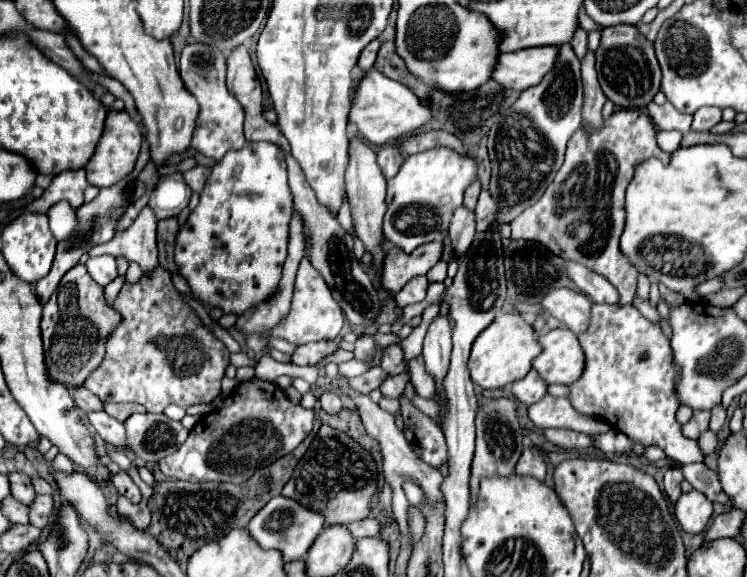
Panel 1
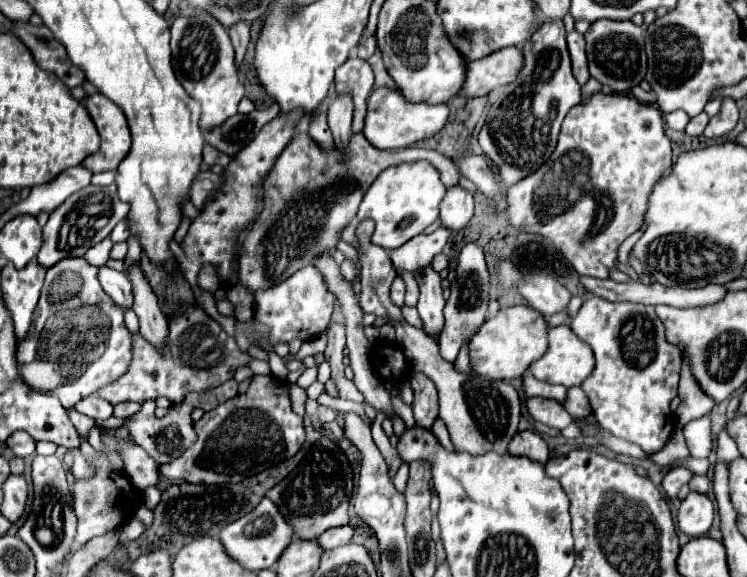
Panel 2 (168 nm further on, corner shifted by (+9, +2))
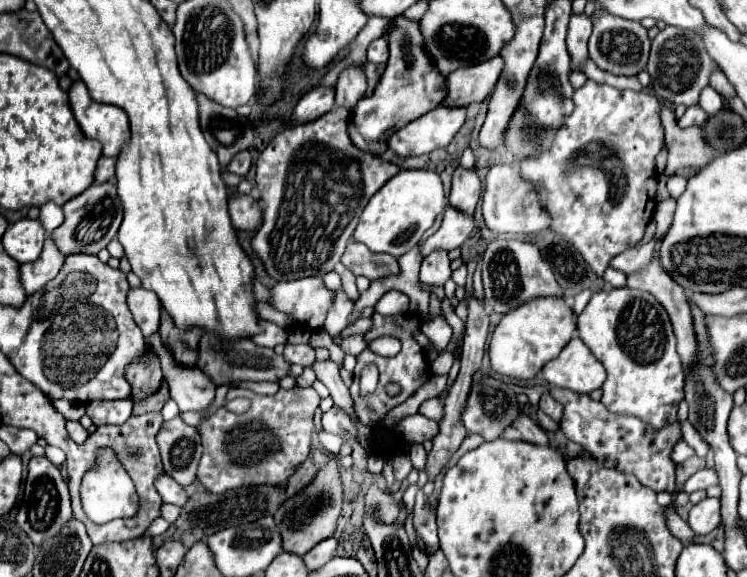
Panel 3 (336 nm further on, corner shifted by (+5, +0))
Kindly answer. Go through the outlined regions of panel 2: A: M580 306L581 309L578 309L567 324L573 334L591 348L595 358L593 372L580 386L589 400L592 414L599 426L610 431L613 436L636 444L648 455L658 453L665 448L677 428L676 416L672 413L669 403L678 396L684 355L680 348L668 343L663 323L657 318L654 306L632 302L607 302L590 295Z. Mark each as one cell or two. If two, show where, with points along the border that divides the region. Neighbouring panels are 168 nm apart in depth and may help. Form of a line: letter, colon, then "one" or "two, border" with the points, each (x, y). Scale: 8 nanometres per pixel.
A: one

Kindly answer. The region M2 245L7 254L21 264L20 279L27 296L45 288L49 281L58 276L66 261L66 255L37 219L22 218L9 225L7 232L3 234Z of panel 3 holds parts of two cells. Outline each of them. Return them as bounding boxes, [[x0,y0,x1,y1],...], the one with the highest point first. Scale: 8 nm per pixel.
[[2,218,48,264],[20,236,66,296]]

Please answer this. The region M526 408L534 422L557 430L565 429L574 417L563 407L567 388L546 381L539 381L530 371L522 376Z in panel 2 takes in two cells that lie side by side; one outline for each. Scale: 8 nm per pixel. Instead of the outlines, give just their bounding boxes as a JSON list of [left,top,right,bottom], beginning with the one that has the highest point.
[[522,371,567,402],[526,396,574,430]]

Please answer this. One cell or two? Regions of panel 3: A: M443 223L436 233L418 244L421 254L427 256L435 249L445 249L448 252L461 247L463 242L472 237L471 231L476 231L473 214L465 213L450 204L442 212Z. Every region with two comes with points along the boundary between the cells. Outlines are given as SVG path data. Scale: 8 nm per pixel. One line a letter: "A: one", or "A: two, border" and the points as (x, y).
A: one

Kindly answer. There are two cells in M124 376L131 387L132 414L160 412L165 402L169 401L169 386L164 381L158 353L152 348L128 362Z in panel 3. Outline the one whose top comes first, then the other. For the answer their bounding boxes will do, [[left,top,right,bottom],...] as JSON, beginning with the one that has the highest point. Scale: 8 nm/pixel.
[[124,347,164,402],[132,380,170,414]]

